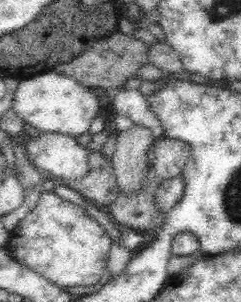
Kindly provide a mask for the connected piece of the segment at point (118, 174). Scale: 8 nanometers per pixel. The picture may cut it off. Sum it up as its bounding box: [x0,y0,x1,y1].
[111,125,154,194]

